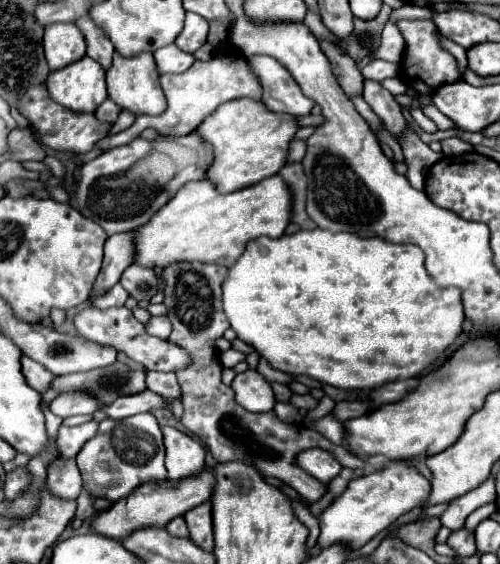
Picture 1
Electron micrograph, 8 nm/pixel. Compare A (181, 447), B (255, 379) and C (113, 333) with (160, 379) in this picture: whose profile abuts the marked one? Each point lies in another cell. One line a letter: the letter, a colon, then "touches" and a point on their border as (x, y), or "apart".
A: apart
B: apart
C: touches (161, 371)

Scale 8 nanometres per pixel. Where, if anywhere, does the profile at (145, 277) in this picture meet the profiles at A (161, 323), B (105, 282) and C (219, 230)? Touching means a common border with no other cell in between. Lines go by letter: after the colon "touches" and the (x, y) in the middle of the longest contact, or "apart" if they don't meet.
A: apart
B: touches (124, 270)
C: touches (143, 265)

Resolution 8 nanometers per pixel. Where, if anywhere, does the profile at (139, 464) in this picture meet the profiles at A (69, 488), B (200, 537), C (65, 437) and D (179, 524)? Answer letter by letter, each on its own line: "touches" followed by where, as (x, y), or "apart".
A: touches (79, 472)
B: apart
C: touches (88, 440)
D: apart

